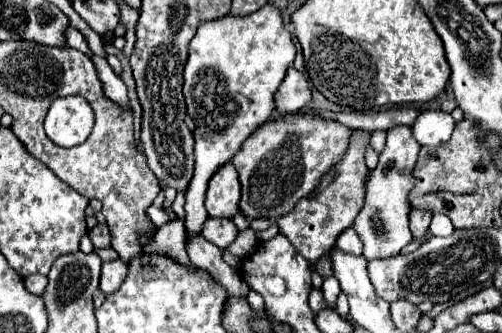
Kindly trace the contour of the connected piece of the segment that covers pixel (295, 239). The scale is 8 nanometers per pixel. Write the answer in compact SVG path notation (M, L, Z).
M351 131L349 137L349 149L345 151L345 157L333 169L321 179L317 189L309 193L309 197L303 197L297 201L293 211L289 211L285 217L275 219L279 225L279 231L293 243L293 247L303 253L305 259L317 261L323 253L331 251L335 245L337 235L351 227L357 213L361 211L363 197L365 197L365 181L367 181L367 165L365 165L365 149L369 147L371 131Z

